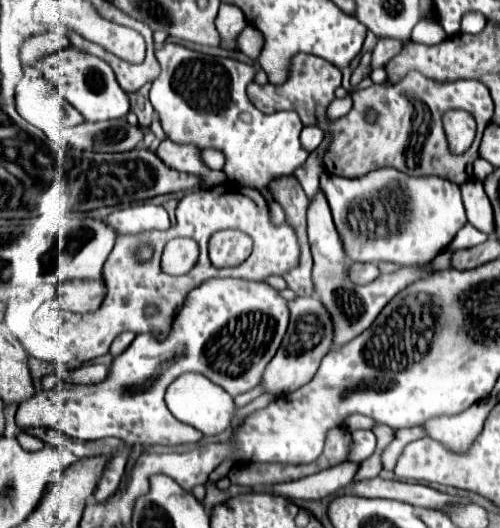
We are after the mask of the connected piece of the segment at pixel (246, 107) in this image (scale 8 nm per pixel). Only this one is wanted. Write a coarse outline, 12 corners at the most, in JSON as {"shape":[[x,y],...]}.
{"shape":[[156,50],[172,142],[216,148],[250,188],[308,160],[294,112],[260,112],[254,66]]}

